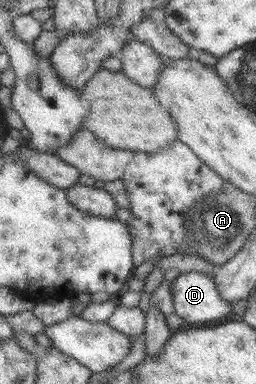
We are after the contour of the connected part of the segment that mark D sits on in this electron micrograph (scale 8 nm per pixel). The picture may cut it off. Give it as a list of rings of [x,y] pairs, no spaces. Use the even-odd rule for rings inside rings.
[[[199,272],[179,273],[169,284],[173,312],[184,322],[218,320],[231,312],[232,302],[219,297],[210,276]]]

